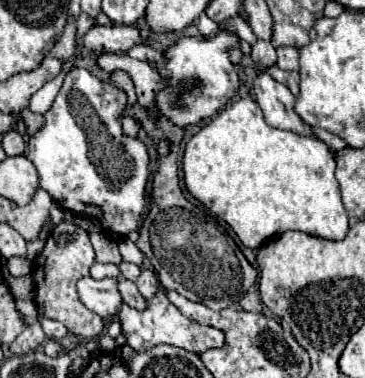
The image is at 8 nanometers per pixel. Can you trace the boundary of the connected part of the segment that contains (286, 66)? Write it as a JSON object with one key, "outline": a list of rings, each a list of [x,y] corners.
{"outline":[[[292,46],[278,48],[278,68],[282,70],[298,70],[298,50]]]}

